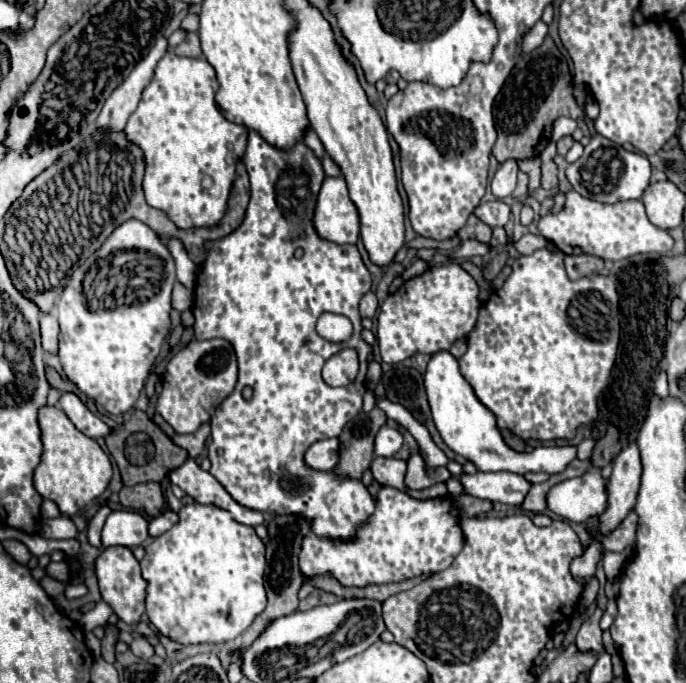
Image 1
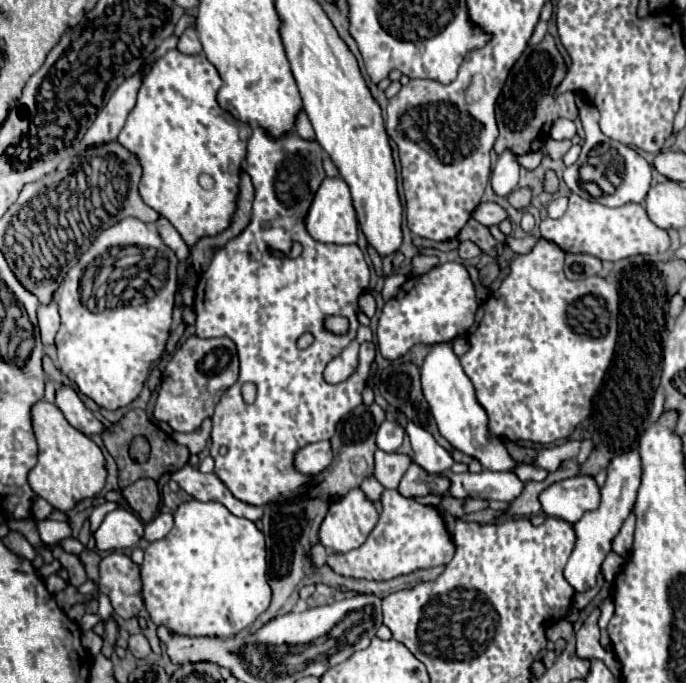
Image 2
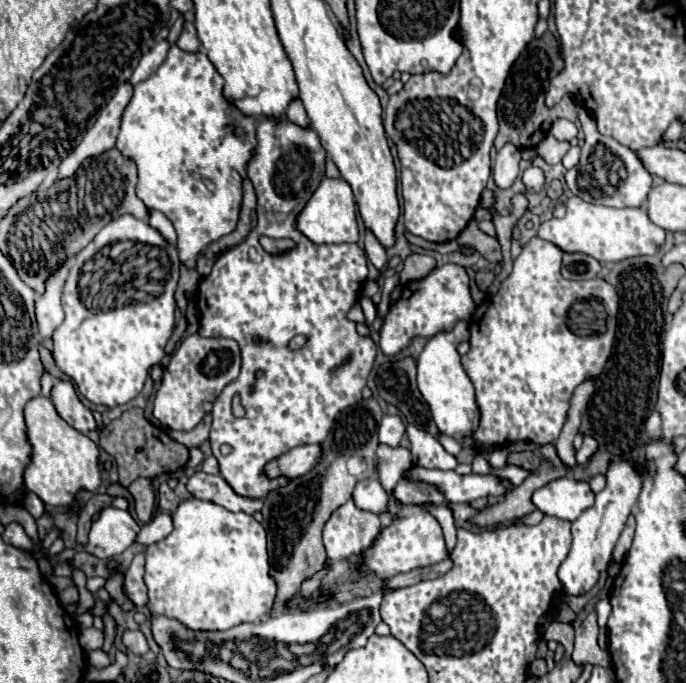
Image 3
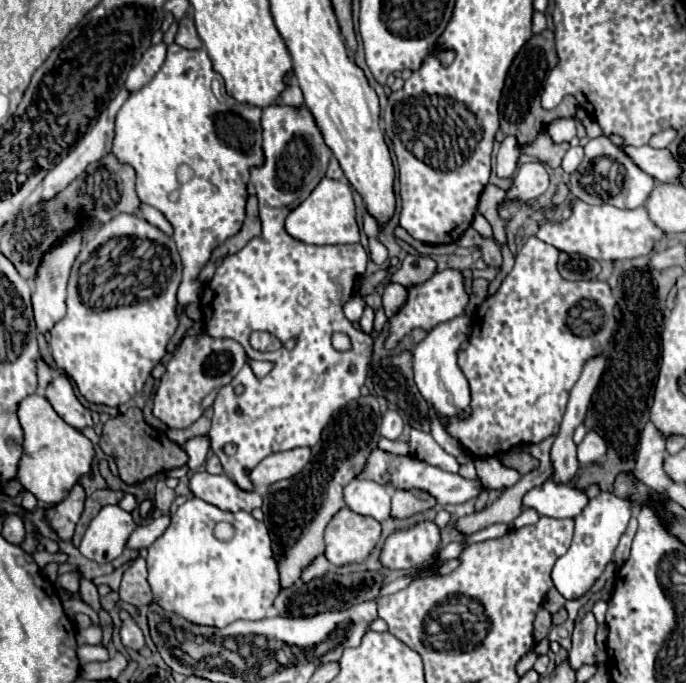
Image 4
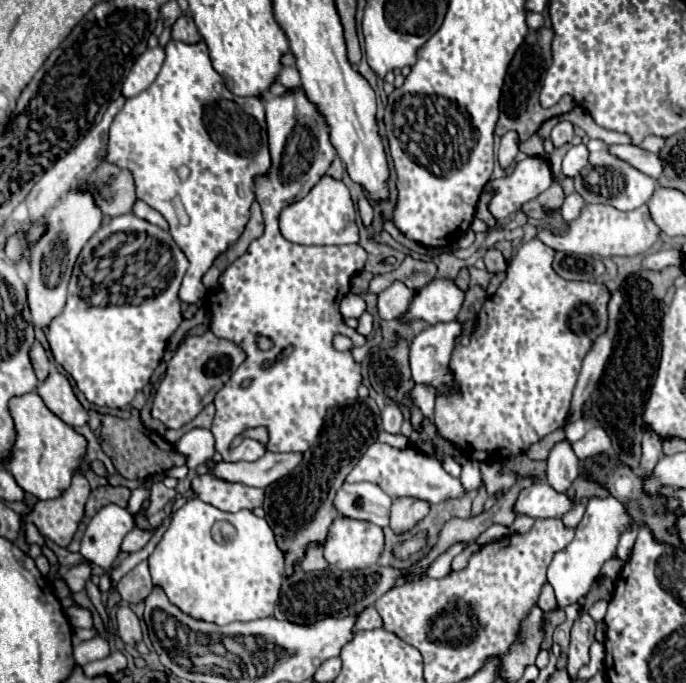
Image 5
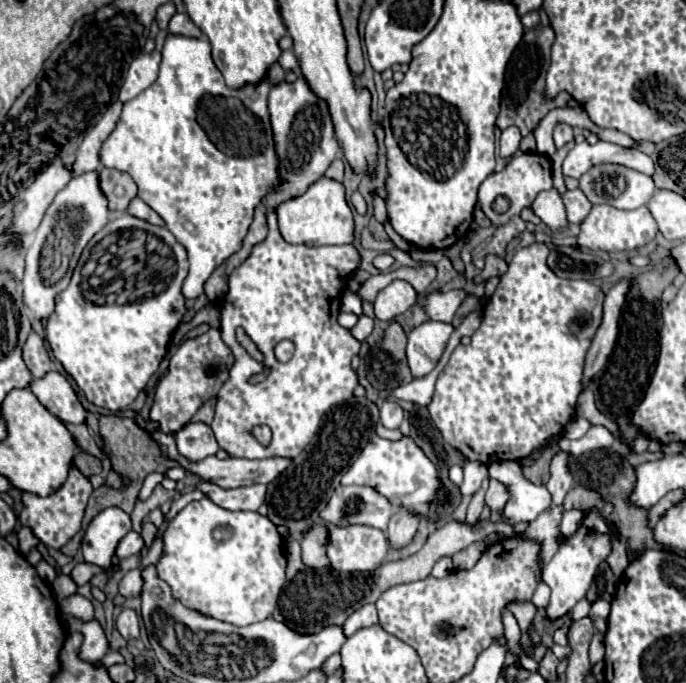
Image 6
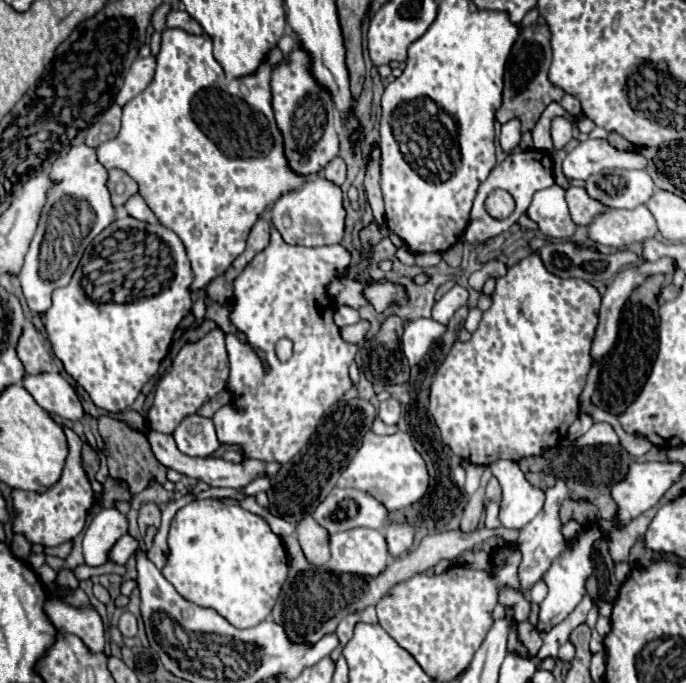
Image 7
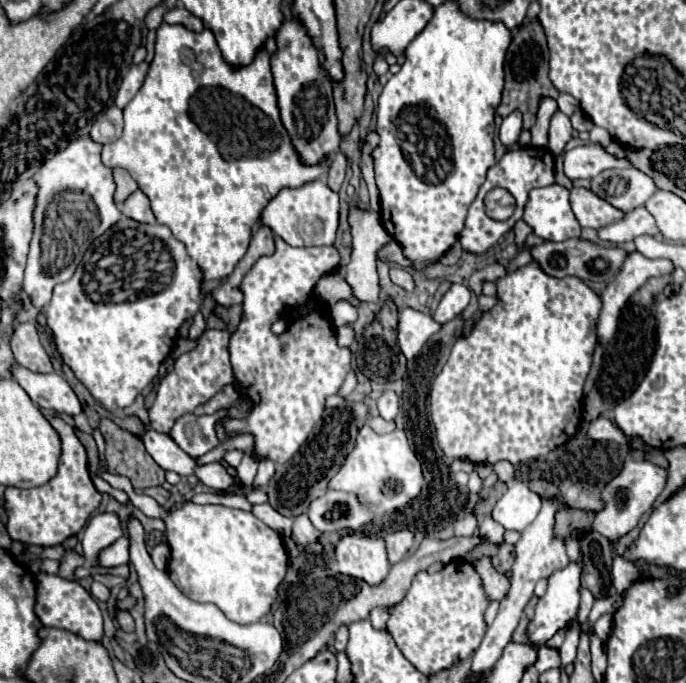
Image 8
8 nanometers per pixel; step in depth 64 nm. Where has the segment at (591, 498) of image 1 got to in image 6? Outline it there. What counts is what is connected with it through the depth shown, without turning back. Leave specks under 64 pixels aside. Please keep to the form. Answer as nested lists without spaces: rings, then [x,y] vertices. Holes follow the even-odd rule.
[[[514,460],[494,462],[488,466],[490,478],[500,480],[508,488],[508,502],[504,506],[502,518],[510,526],[518,522],[534,520],[550,504],[550,494],[546,486],[536,486],[522,476],[522,468]]]

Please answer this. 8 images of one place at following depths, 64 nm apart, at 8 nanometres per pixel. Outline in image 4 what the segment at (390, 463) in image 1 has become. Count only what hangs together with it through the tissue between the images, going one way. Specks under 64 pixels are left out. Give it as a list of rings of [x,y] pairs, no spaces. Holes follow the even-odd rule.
[[[380,438],[378,442],[380,448],[392,452],[392,454],[408,454],[408,442],[402,442],[402,440],[388,440],[388,438]]]

